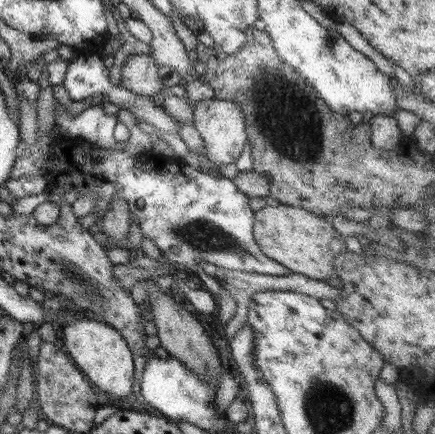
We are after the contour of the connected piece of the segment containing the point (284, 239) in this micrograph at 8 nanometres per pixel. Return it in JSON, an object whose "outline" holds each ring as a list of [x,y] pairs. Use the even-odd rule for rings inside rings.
{"outline":[[[292,205],[265,206],[257,210],[254,217],[253,236],[261,252],[272,261],[283,265],[289,272],[326,281],[335,276],[334,259],[347,251],[341,233],[324,217]]]}

